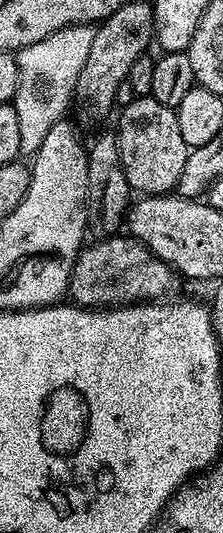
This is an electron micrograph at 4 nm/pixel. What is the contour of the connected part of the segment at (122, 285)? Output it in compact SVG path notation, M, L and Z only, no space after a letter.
M110 234L99 244L87 243L70 275L69 299L78 306L125 306L169 297L176 273L129 234Z

